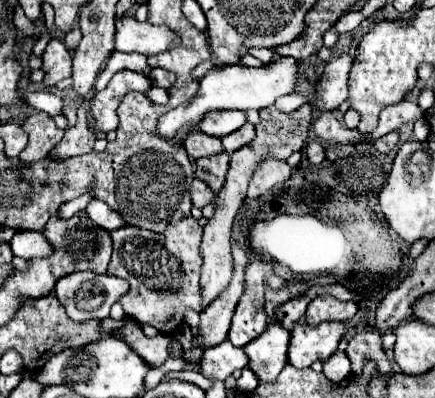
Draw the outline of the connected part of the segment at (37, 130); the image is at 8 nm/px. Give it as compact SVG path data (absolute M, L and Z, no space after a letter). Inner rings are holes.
M36 112L32 116L26 118L26 122L22 124L24 132L28 134L28 146L20 152L20 160L22 162L36 162L42 160L50 154L50 150L62 140L64 130L60 130L52 116L48 116L46 112Z

